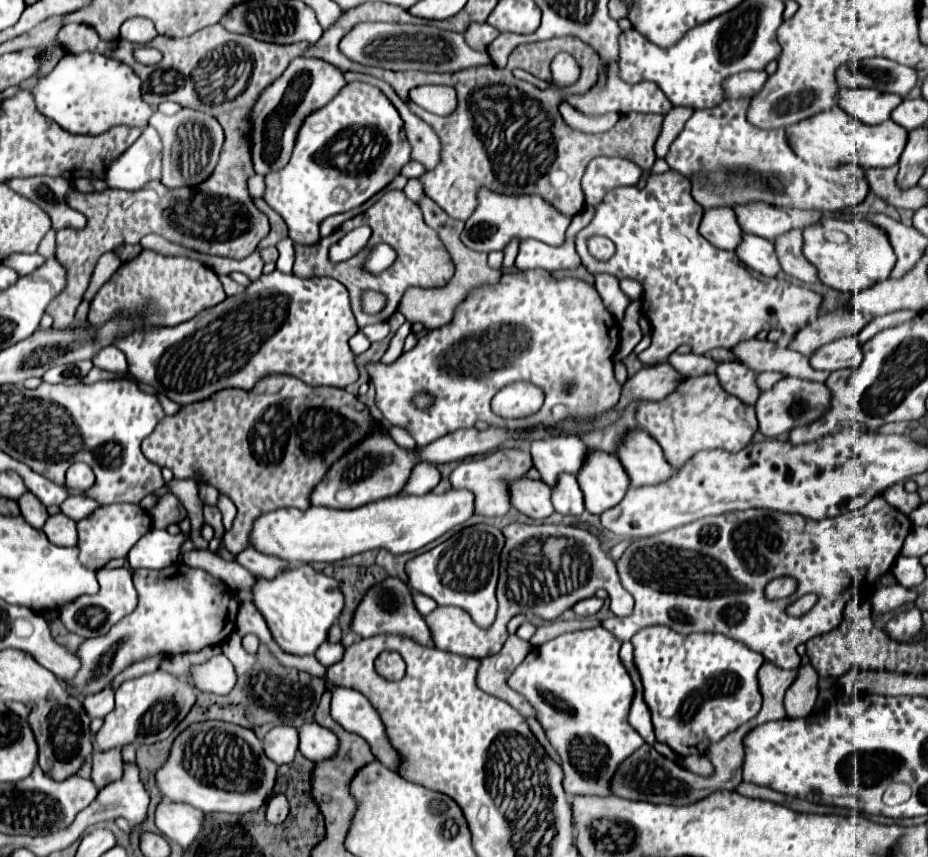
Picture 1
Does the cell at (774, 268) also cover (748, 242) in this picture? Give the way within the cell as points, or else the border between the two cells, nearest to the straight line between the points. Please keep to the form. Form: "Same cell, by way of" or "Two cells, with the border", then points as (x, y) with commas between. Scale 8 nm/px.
Same cell, by way of (758, 264)

